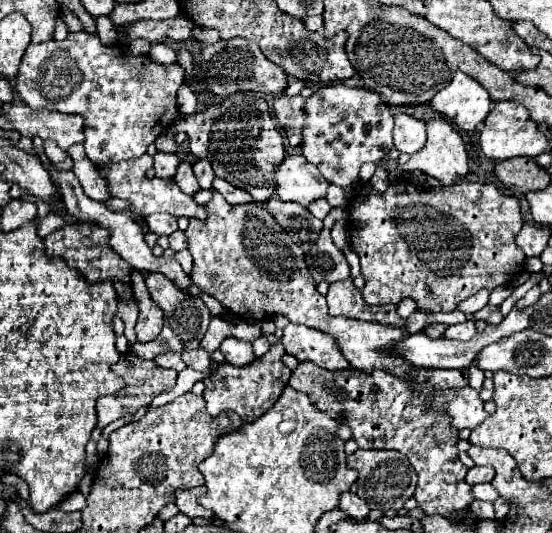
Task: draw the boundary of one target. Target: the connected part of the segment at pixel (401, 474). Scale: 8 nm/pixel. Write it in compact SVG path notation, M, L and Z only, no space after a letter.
M357 450L347 456L347 466L359 472L357 478L357 496L367 502L369 508L377 510L399 510L403 508L405 500L413 496L415 484L417 484L417 474L413 472L413 466L409 460L397 452L397 450Z

